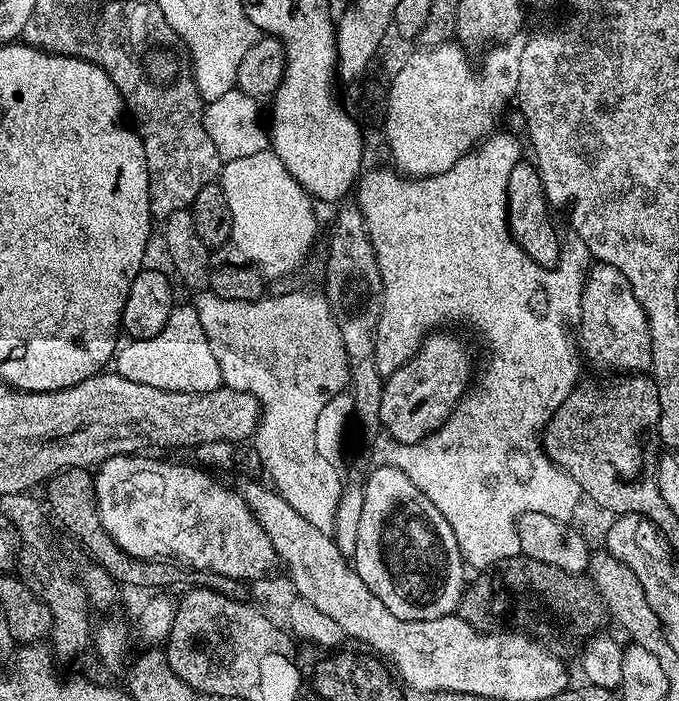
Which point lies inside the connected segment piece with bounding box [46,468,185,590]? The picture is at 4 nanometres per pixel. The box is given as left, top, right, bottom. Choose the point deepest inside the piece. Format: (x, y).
(70, 494)

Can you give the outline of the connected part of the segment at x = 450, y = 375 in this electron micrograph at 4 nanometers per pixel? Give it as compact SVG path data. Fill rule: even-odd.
M436 330L425 336L418 351L384 381L380 423L397 444L416 444L442 427L470 387L474 368L472 372L468 348L448 332Z

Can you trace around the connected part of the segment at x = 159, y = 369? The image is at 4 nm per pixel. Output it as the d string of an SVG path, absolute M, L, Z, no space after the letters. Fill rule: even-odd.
M191 303L173 307L166 326L154 338L132 340L121 347L114 356L114 368L121 376L134 382L146 382L146 386L158 386L162 390L175 392L209 392L221 387L218 362L214 359L214 350L210 350L210 342L206 342L206 334L202 334L202 322L198 322L198 310Z

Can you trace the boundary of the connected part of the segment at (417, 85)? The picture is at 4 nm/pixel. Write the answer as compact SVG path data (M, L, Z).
M449 42L437 48L426 48L416 50L409 58L408 64L404 64L396 72L396 77L386 88L386 107L384 112L384 136L388 139L388 148L392 151L391 163L403 175L409 178L422 176L437 176L458 158L462 158L467 152L473 151L485 138L497 131L496 123L500 115L516 94L516 83L518 82L518 62L520 61L519 43L500 42L488 52L484 60L484 69L480 76L472 69L468 56L459 43Z

